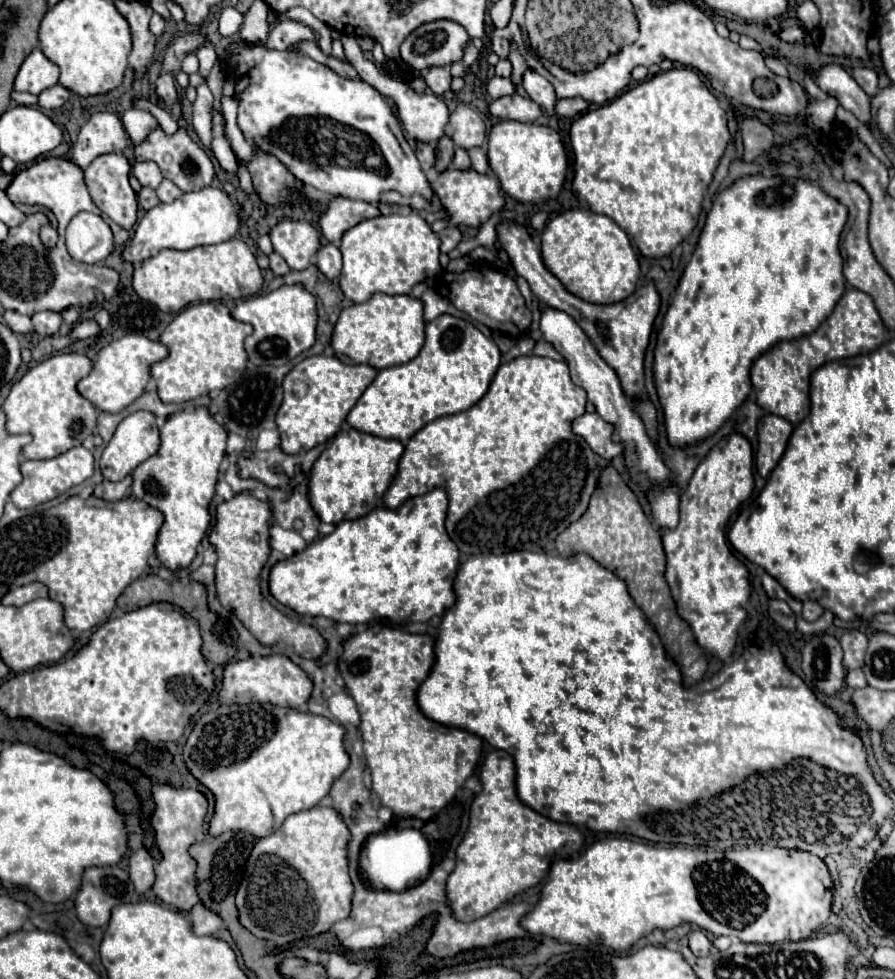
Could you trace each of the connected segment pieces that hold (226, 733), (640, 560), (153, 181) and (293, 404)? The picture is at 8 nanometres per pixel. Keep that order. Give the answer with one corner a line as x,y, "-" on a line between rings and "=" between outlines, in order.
271,704
219,706
203,714
185,742
183,760
197,782
215,796
209,834
219,836
223,832
241,830
255,838
263,838
275,832
287,816
317,806
329,794
333,780
349,766
349,756
343,748
343,734
345,730
325,716
277,708
=
609,466
601,472
597,490
593,492
589,502
589,510
577,522
573,522
565,532
557,536
555,548
563,558
577,552
589,554
603,568
619,576
627,584
627,590
633,602
643,610
643,614
647,616
647,622
659,634
661,642
665,644
667,656
677,666
681,666
681,676
685,680
685,686
693,686
703,678
707,670
707,658
705,658
705,652
697,646
689,624
675,610
675,602
671,598
669,586
663,576
665,552
663,552
661,536
651,526
649,518
645,516
643,508
637,502
637,496
623,482
623,478
615,468
=
137,162
133,166
133,174
135,174
135,178
139,180
141,186
149,186
149,188
157,188
163,180
161,170
153,162
=
309,356
299,362
283,380
283,402
275,424
281,434
279,448
285,454
299,454
333,438
363,390
373,382
377,370
365,364
343,364
335,356

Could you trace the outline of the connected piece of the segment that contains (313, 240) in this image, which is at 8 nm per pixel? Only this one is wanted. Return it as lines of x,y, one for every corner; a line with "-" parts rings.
281,220
271,228
269,236
275,252
281,254
293,270
305,270
321,246
319,230
307,222

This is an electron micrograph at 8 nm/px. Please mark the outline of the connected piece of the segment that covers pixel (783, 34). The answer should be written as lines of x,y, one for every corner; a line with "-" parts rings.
799,26
785,28
785,30
779,32
779,38
785,40
785,42
791,42
791,44
795,44
795,42
803,42
803,38
805,38
805,30
799,28

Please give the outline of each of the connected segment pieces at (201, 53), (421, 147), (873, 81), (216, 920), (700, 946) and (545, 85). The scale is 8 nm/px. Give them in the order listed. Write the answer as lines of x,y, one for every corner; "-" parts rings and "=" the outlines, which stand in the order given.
207,44
201,46
201,48
197,50
197,58
199,58
199,62
201,62
199,74
201,74
203,78
207,78
209,72
211,72
211,68
213,68
213,64
215,64
215,60
217,60
217,54
215,54
213,46
207,46
=
419,142
415,154
417,154
417,160
419,160
419,164
421,164
423,170
429,170
429,168
435,166
435,150
433,150
431,144
=
853,68
851,70
853,80
865,90
867,96
875,96
877,94
877,74
871,68
=
203,904
193,906
187,916
189,916
189,920
191,920
193,934
197,934
197,936
211,936
211,934
215,934
215,932
221,928
221,924
223,924
223,920
221,920
217,914
213,914
211,910
207,910
=
693,930
691,932
691,952
699,956
707,956
709,948
711,948
711,940
707,938
707,934
701,930
=
527,70
523,74
523,88
527,92
527,96
537,102
547,114
555,114
555,104
557,104
557,96
553,92
553,86
543,78
539,76
537,72
533,70

